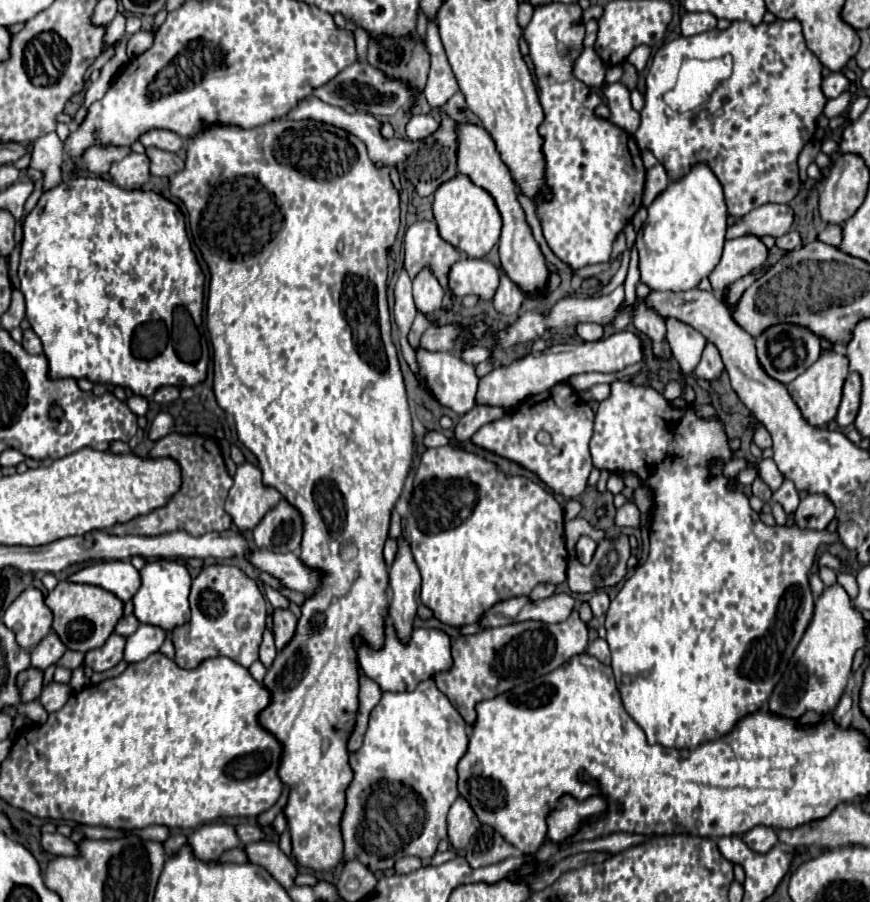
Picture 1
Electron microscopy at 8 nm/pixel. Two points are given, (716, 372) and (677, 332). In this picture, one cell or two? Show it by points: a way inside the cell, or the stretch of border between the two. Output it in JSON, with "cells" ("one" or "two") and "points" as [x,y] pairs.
{"cells":"two","points":[[693,375],[696,366],[700,363],[707,342]]}

